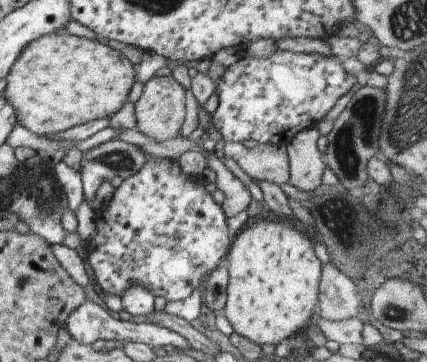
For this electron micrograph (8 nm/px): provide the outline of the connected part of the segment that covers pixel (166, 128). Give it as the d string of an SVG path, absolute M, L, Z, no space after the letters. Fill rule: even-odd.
M171 75L151 78L144 86L142 96L135 103L137 129L158 141L180 136L180 129L186 116L185 88Z

